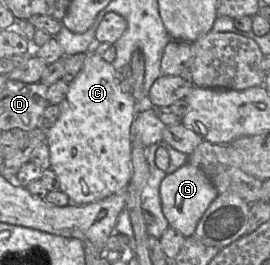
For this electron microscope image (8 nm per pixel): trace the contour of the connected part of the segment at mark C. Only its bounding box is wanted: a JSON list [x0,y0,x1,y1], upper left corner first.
[46,46,137,204]

